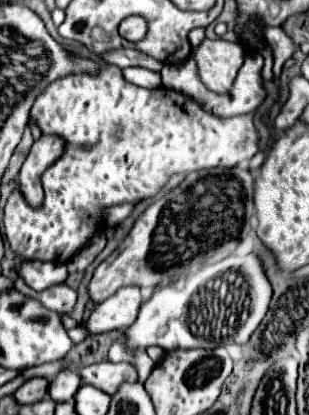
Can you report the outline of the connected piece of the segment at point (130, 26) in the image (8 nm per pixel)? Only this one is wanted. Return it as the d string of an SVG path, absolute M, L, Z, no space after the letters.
M129 16L119 24L119 34L127 40L141 40L145 34L137 32L137 16Z

